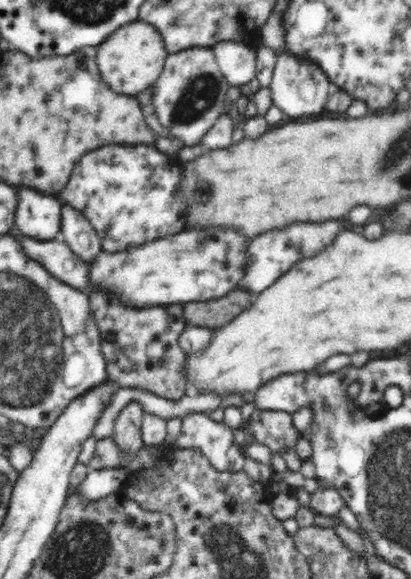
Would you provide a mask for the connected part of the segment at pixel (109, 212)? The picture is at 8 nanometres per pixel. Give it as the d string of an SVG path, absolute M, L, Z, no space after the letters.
M148 144L104 145L80 158L68 184L54 196L62 205L68 204L79 210L95 228L103 250L114 254L116 251L142 246L146 242L166 238L187 229L185 225L189 224L189 211L179 190L177 165L178 162L171 156Z

